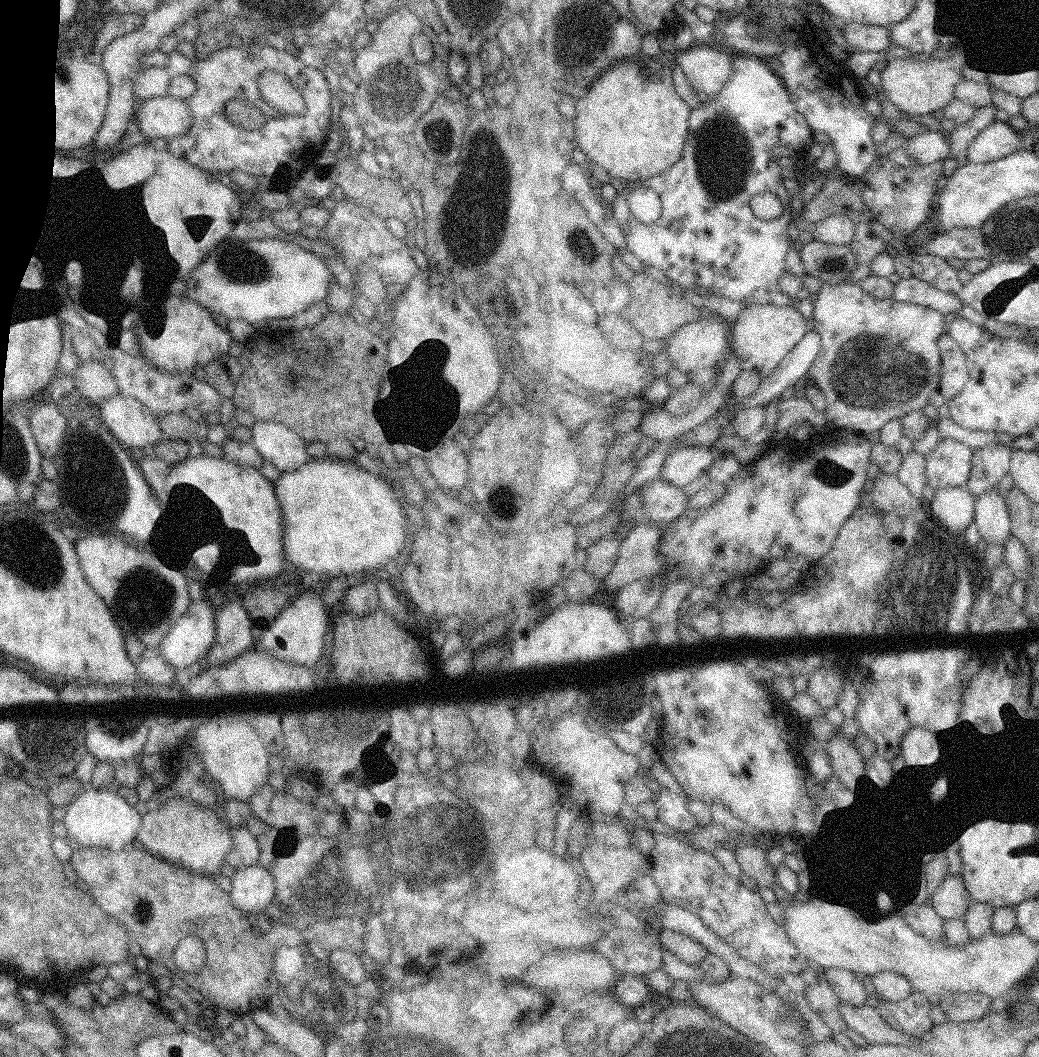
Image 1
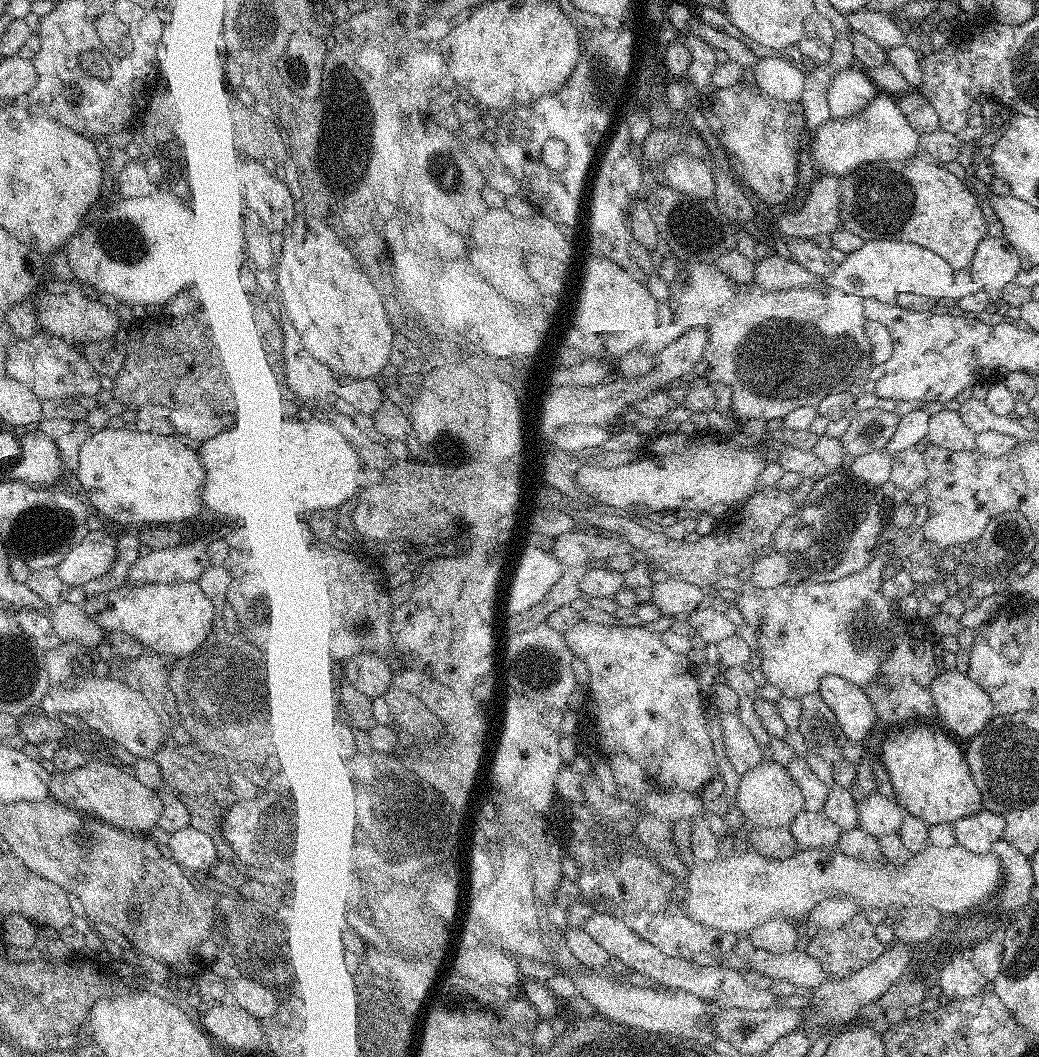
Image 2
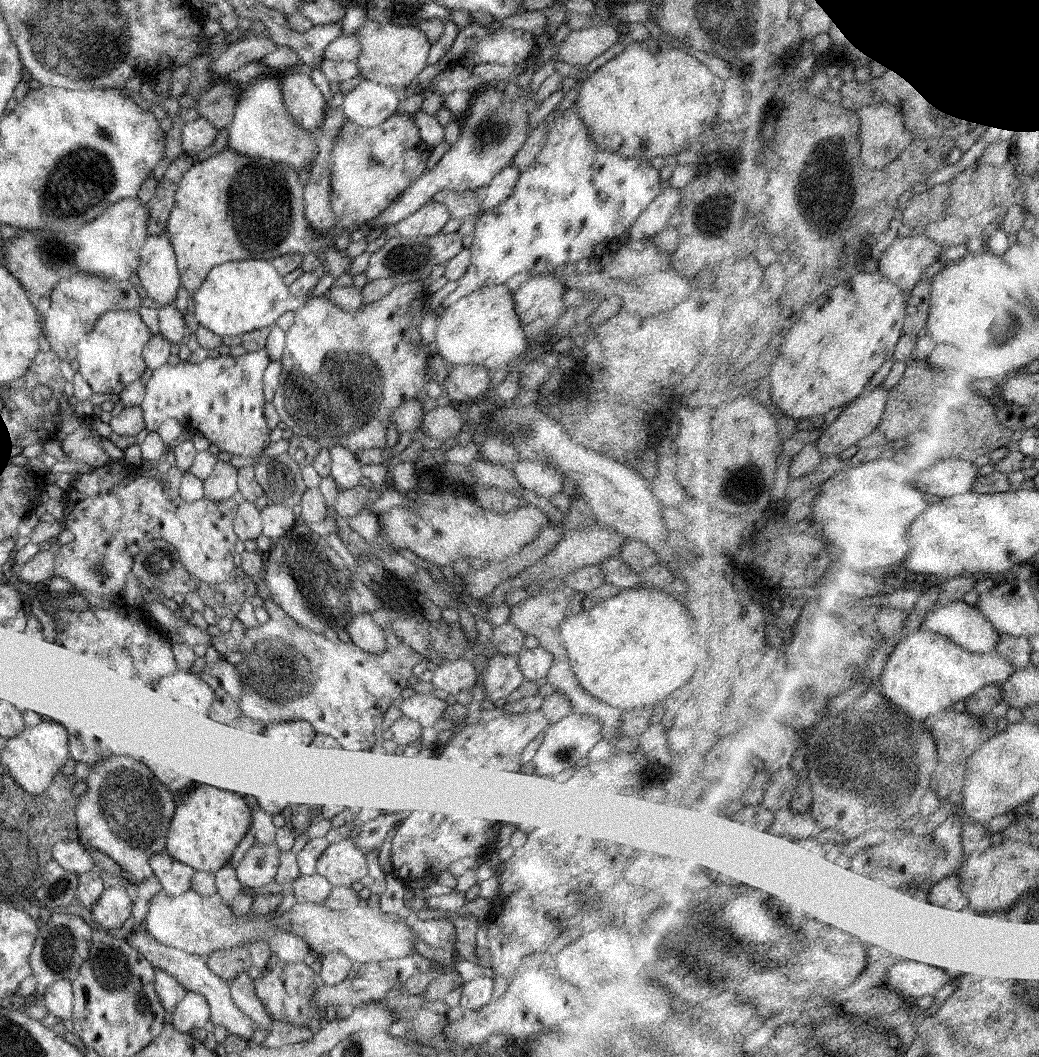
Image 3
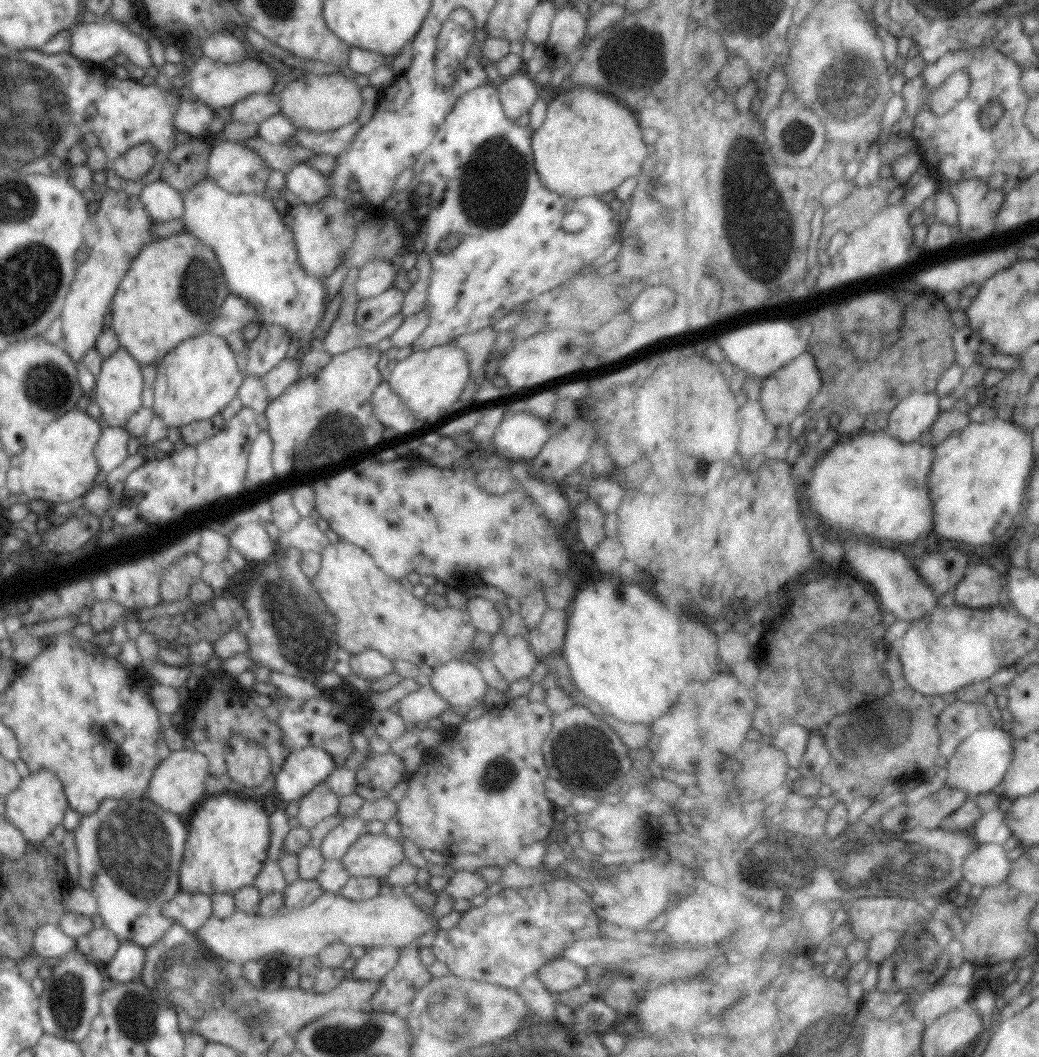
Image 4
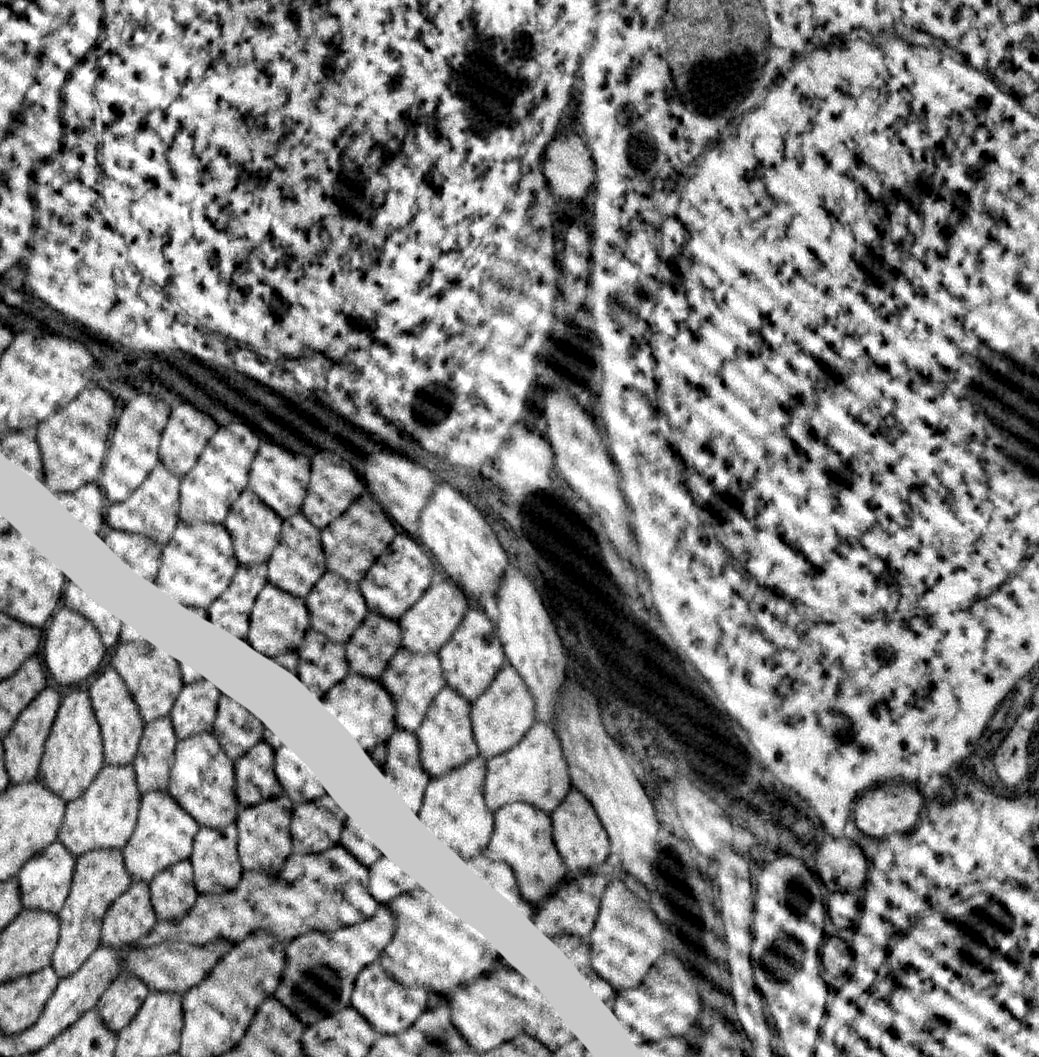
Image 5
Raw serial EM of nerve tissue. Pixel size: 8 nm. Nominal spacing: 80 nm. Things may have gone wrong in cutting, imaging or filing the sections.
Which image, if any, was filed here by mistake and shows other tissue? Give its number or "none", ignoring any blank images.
5

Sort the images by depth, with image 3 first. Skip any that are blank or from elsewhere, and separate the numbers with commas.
3, 2, 1, 4

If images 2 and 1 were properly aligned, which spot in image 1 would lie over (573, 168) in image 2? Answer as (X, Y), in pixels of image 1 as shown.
(688, 238)

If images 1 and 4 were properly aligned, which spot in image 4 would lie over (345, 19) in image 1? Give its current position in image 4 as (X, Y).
(896, 10)

